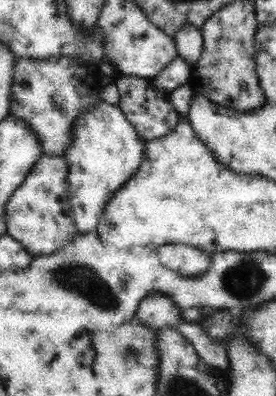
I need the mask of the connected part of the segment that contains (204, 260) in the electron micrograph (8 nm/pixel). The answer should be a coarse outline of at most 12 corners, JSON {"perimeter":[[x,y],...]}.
{"perimeter":[[167,244],[160,263],[181,276],[198,277],[211,254],[190,245]]}

